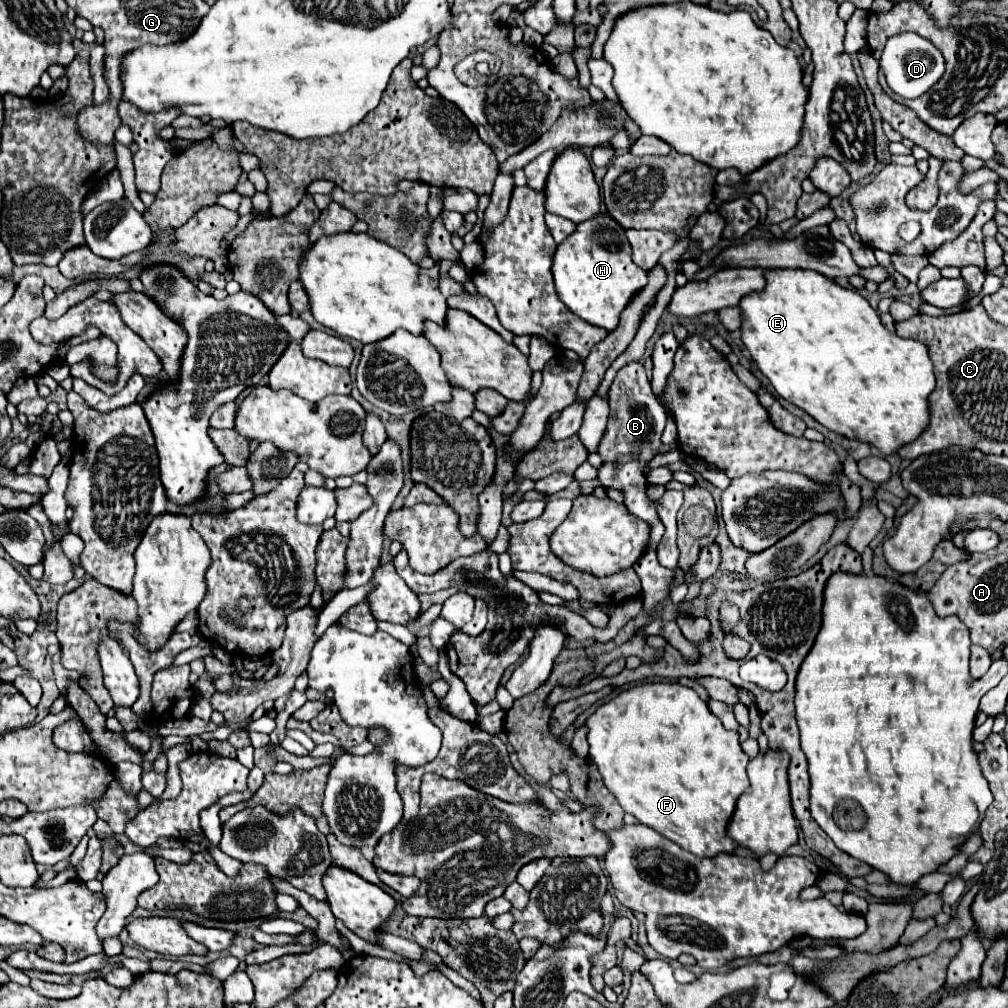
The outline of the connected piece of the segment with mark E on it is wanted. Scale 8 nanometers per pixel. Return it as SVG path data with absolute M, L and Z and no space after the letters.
M776 267L776 269L764 269L764 279L766 279L766 287L762 291L752 291L752 293L744 295L742 301L738 303L738 307L742 311L740 331L742 331L742 343L750 351L752 361L758 365L762 375L768 377L774 391L782 399L800 407L802 411L806 411L810 417L814 417L818 423L822 423L830 431L836 431L836 433L840 433L844 437L850 437L850 439L860 439L860 441L872 443L886 455L896 453L898 447L902 447L904 443L910 443L912 439L916 439L926 429L926 423L928 423L928 395L934 389L932 361L928 357L926 345L922 345L914 339L900 339L898 335L890 333L880 323L878 313L870 307L870 303L858 291L846 289L846 287L834 283L834 279L826 279L826 275L818 275L816 271L806 271L806 269L778 269Z

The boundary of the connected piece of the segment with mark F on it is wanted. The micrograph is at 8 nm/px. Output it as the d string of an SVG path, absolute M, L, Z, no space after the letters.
M640 683L634 685L622 693L618 693L614 699L610 699L608 703L600 705L584 723L588 727L588 743L590 743L590 759L598 765L598 771L604 779L604 785L610 789L610 793L618 799L620 807L634 815L640 823L652 827L654 831L662 833L664 837L668 837L670 841L678 843L680 847L684 847L686 851L698 855L698 857L714 857L718 853L732 853L736 843L732 839L728 839L724 835L726 825L734 813L736 807L736 799L740 797L740 793L744 793L748 789L748 777L746 777L746 765L748 765L748 755L742 751L740 741L738 741L738 733L736 731L728 731L722 727L722 723L716 719L716 715L712 715L712 711L708 709L708 705L698 697L698 693L690 687L682 687L680 683Z

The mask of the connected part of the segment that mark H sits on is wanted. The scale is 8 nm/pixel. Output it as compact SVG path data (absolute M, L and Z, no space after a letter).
M598 213L594 219L578 223L576 231L556 247L552 273L562 303L584 321L608 331L618 325L620 311L632 295L648 283L646 271L632 261L626 229L608 213Z

